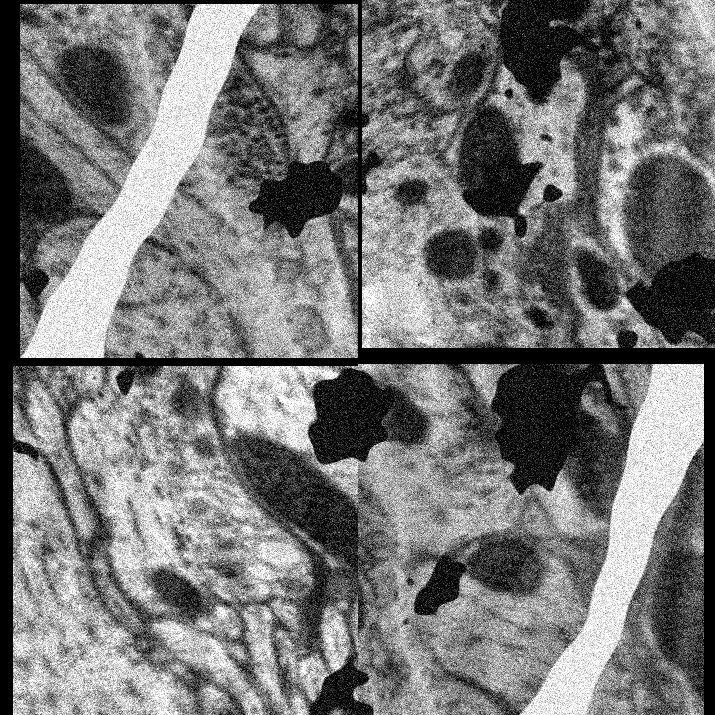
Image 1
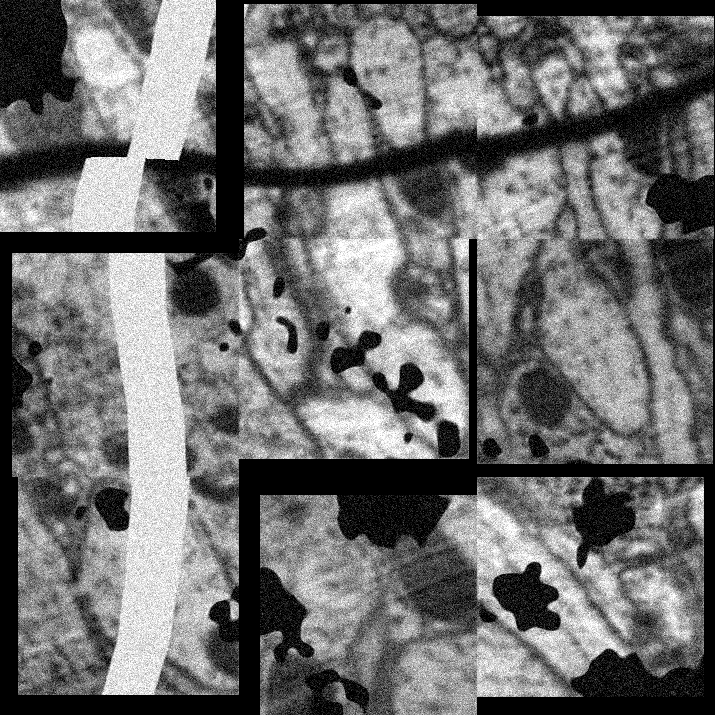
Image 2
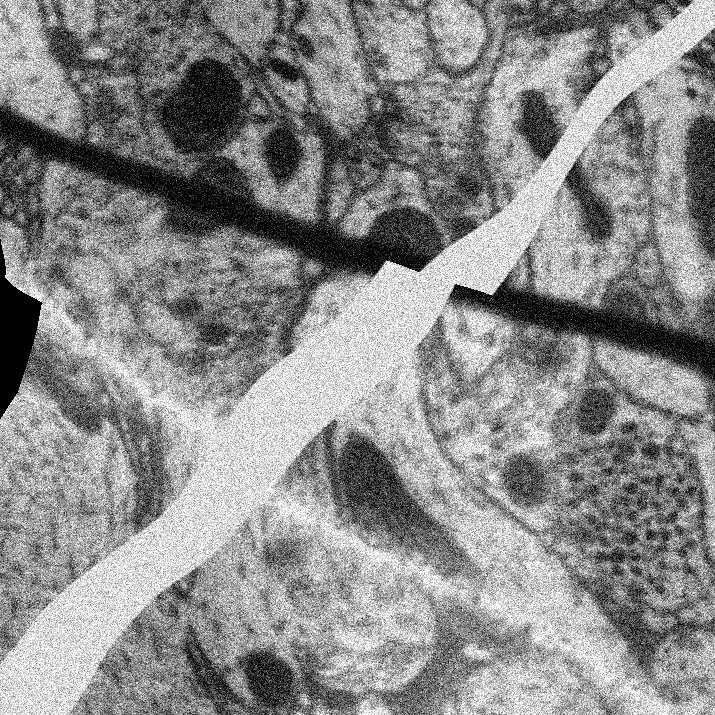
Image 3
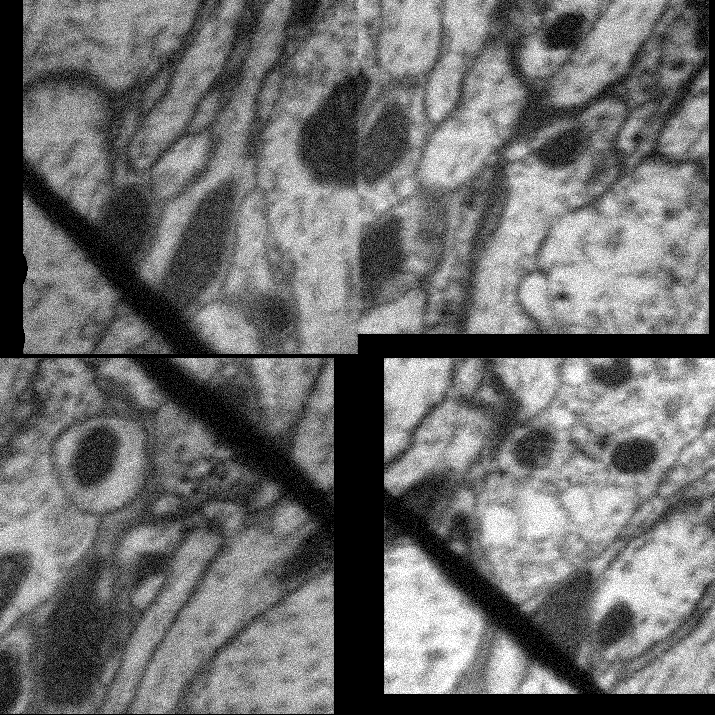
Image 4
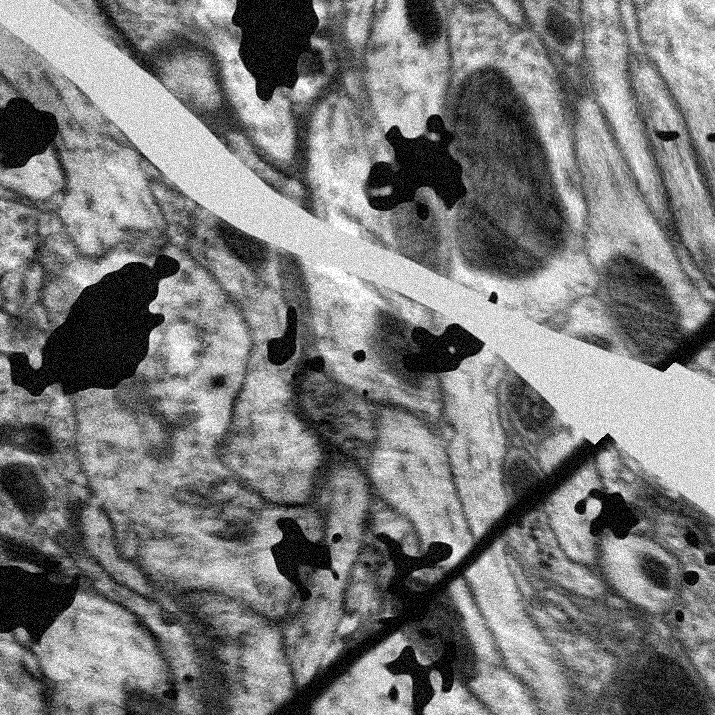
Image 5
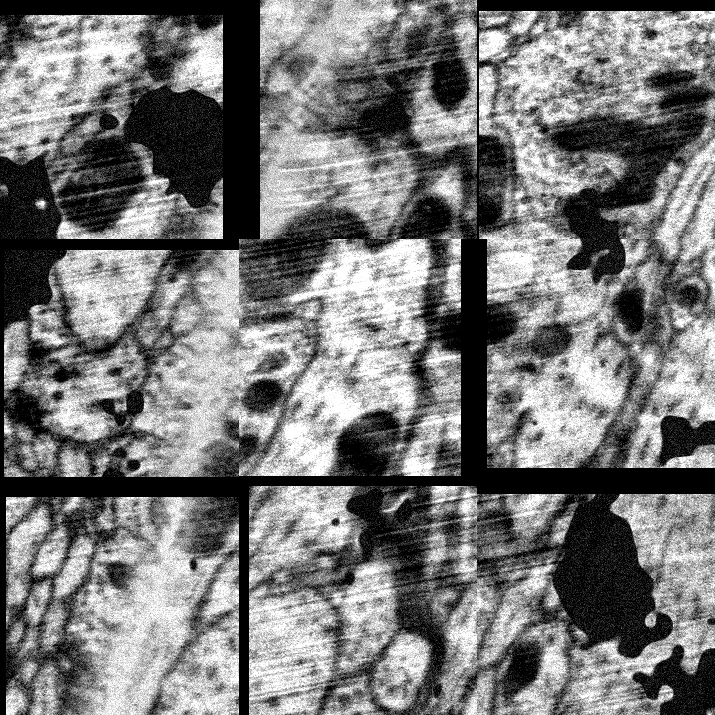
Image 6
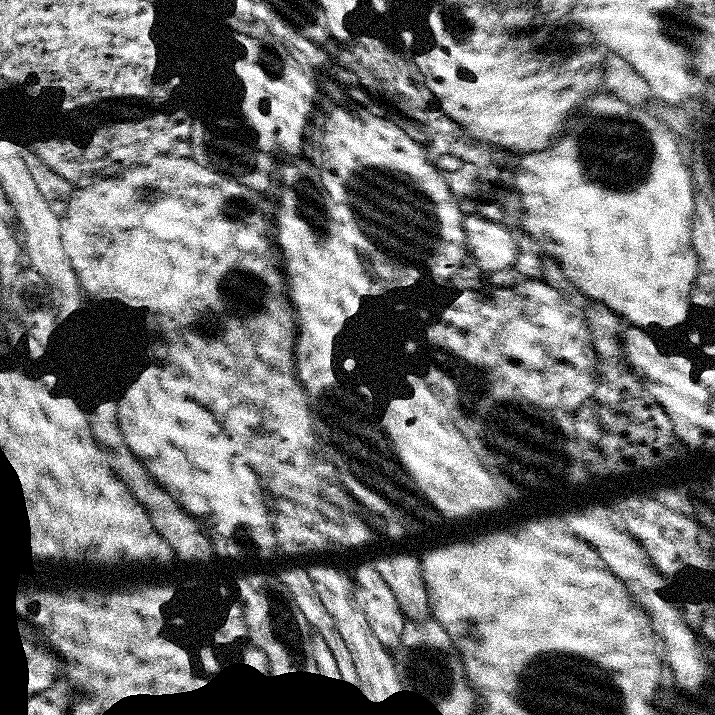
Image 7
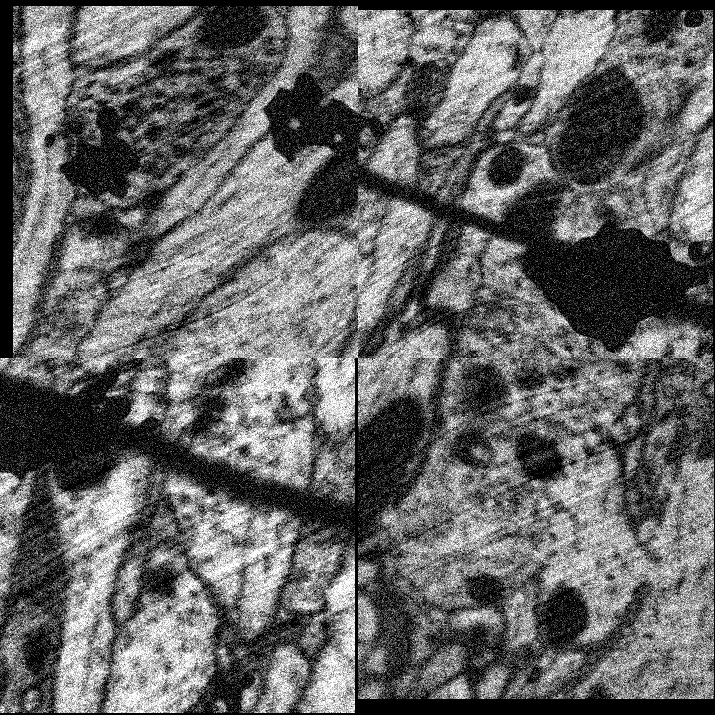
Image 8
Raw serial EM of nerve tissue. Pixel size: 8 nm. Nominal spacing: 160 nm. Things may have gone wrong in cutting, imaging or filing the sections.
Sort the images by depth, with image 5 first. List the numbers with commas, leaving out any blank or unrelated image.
5, 4, 2, 8, 3, 1, 7, 6

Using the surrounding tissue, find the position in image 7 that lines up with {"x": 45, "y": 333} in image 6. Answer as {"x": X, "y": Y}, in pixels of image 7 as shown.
{"x": 706, "y": 283}

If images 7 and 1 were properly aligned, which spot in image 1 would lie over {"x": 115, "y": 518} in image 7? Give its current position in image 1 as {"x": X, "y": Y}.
{"x": 41, "y": 488}

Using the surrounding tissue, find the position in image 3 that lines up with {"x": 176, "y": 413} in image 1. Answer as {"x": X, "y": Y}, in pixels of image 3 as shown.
{"x": 235, "y": 348}

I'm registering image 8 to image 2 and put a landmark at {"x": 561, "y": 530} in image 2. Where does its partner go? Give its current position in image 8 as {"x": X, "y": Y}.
{"x": 182, "y": 195}

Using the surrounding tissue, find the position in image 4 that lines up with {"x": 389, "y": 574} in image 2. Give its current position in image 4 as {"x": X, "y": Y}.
{"x": 460, "y": 513}

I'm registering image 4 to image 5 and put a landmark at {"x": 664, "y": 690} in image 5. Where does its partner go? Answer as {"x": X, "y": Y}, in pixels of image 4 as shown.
{"x": 78, "y": 619}

